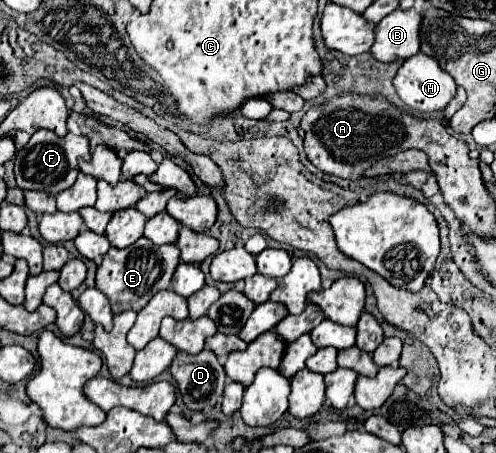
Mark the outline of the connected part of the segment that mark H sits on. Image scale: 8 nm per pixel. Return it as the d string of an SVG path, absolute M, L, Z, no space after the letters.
M416 53L414 57L410 57L402 63L402 67L398 69L398 73L394 77L394 87L396 87L398 97L410 109L414 109L418 113L444 111L450 105L450 101L456 97L456 89L458 89L454 77L450 77L450 73L446 73L434 57L426 57L424 53Z

